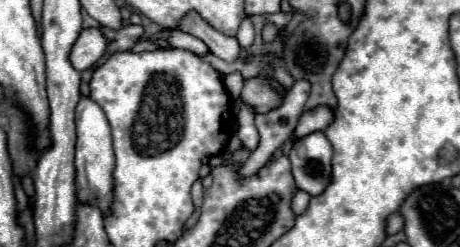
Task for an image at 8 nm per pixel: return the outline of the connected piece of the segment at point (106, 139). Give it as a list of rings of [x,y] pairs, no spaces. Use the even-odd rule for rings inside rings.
[[[82,97],[76,107],[76,185],[78,199],[94,203],[104,211],[108,211],[108,203],[112,201],[112,137],[104,111],[90,97]]]

